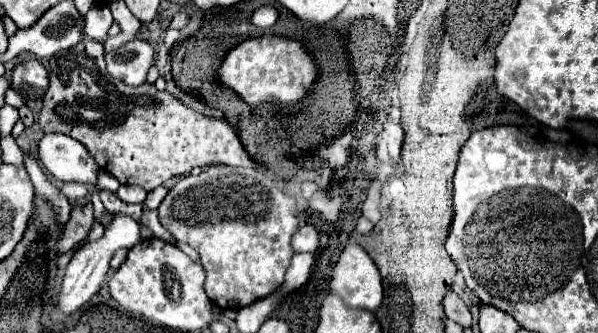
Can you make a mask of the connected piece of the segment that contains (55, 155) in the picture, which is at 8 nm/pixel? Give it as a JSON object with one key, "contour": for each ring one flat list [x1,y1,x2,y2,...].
{"contour":[[45,134,39,142,41,166,61,182,95,184,97,164,85,146,65,134]]}

